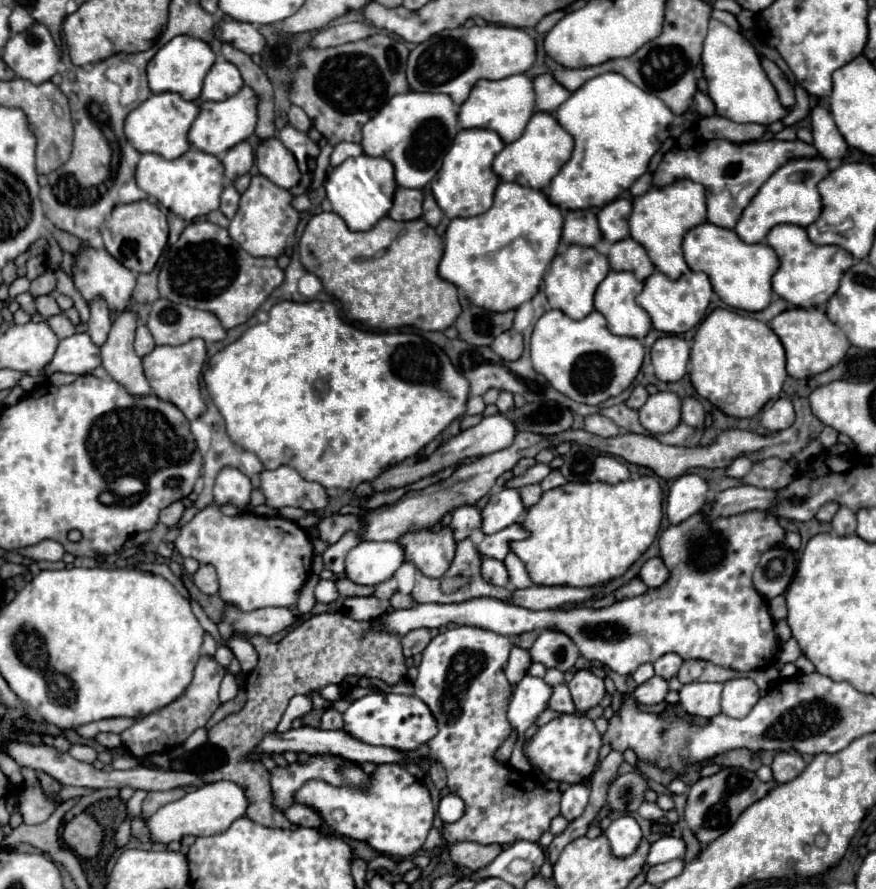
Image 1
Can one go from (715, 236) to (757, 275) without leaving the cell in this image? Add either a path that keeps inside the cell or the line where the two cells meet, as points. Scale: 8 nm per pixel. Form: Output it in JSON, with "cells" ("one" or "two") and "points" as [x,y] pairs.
{"cells":"one","points":[[734,249]]}

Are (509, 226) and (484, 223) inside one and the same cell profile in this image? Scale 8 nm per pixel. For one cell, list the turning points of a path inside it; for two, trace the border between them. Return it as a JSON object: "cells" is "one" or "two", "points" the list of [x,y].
{"cells":"one","points":[[498,238]]}

